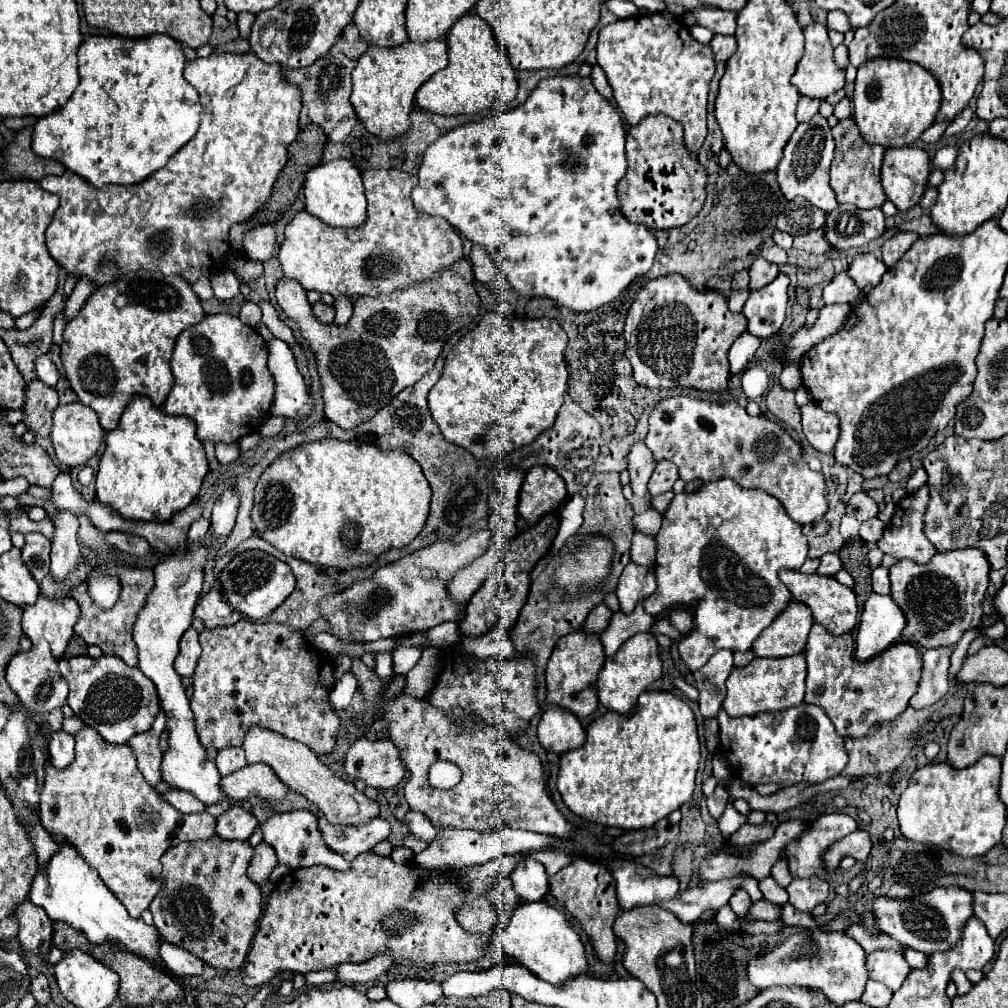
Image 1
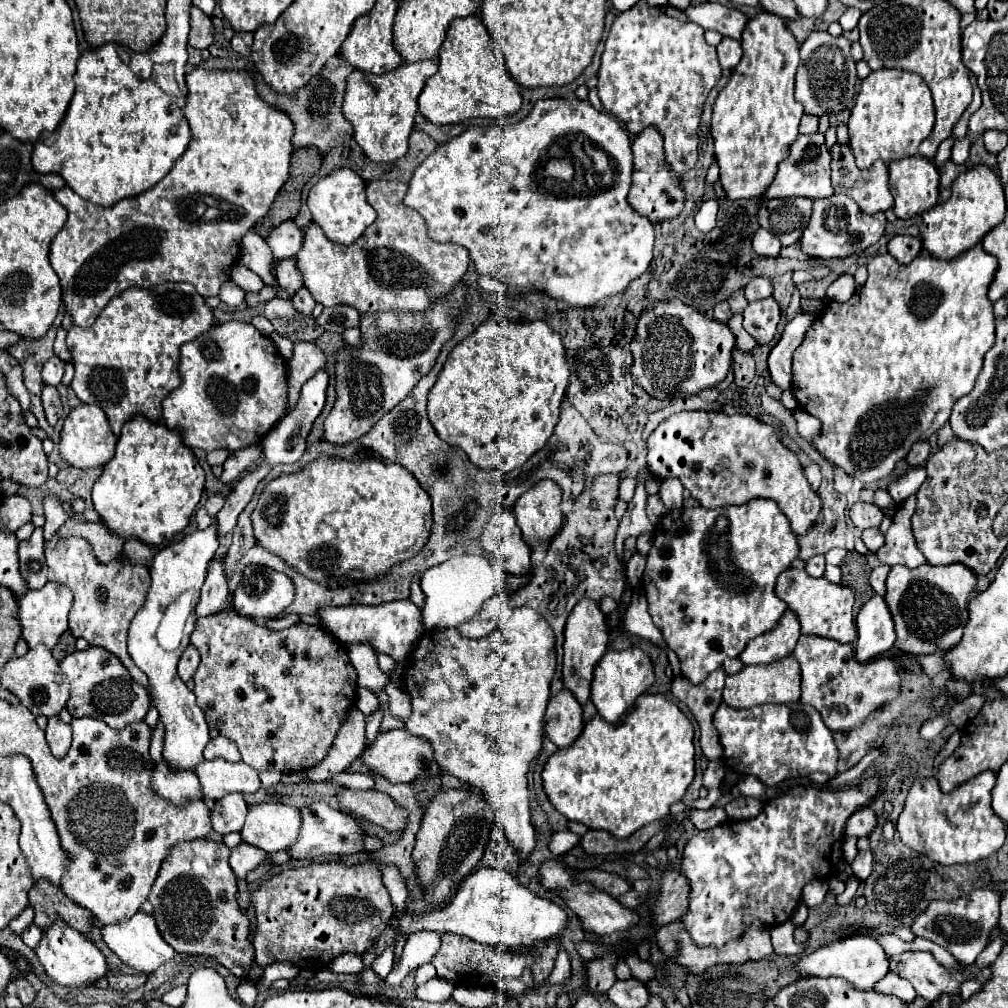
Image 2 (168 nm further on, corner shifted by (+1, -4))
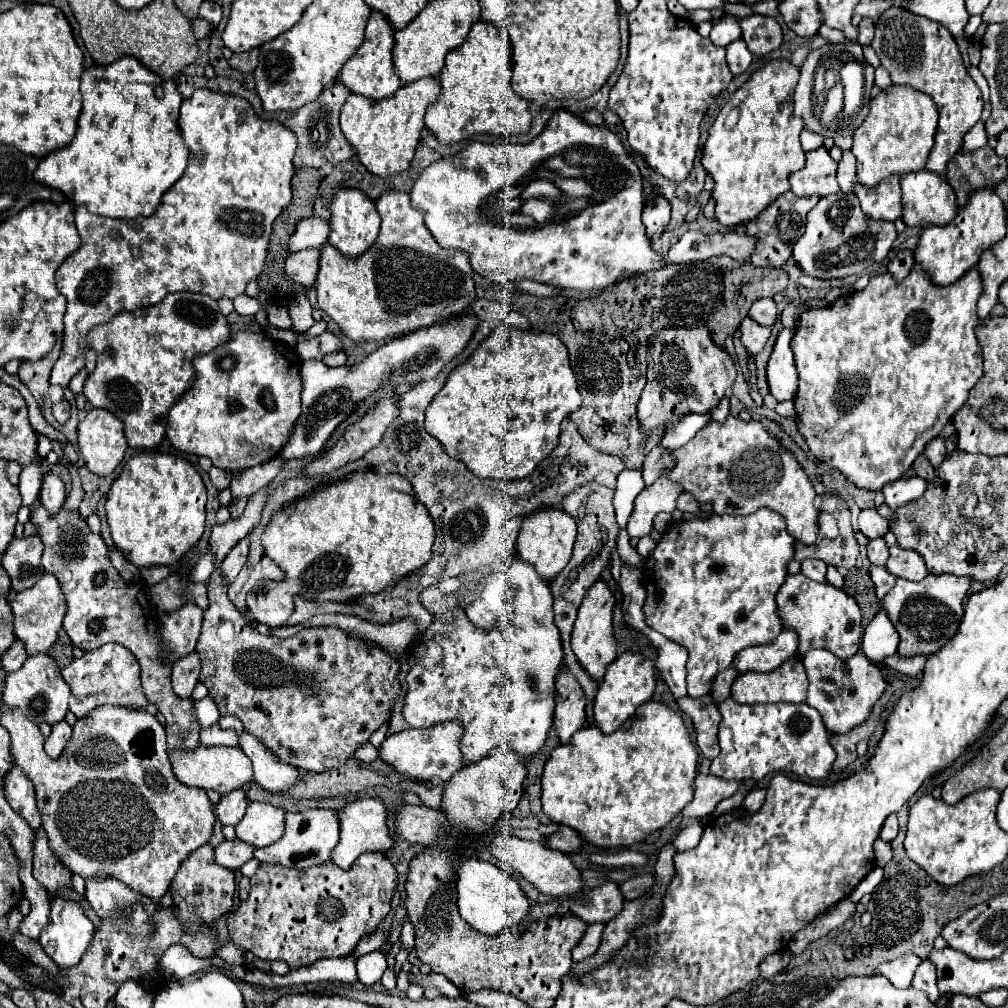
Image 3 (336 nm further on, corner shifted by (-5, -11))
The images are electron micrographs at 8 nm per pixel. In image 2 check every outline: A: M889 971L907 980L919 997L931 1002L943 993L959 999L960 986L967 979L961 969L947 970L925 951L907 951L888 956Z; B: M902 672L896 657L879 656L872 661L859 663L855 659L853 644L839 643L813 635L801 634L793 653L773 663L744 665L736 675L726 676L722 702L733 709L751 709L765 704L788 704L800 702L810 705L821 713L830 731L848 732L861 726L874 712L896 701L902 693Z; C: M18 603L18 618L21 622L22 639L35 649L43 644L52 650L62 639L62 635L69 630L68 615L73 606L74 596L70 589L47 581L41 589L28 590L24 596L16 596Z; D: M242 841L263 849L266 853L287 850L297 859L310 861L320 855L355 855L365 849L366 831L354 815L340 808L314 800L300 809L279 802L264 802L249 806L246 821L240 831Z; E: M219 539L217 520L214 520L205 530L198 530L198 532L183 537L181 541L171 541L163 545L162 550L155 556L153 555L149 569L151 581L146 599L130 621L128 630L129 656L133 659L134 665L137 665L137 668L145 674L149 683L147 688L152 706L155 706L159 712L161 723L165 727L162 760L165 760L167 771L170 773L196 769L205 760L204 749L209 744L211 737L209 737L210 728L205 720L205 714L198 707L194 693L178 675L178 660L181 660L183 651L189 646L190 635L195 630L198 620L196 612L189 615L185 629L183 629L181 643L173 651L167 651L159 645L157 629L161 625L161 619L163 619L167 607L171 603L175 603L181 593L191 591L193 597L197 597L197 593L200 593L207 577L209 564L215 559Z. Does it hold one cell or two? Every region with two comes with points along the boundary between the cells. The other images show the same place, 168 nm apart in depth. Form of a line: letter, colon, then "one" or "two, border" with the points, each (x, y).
A: one
B: two, border (792, 654), (800, 668), (800, 701)
C: one
D: two, border (300, 810), (301, 826), (295, 842), (288, 850)
E: one

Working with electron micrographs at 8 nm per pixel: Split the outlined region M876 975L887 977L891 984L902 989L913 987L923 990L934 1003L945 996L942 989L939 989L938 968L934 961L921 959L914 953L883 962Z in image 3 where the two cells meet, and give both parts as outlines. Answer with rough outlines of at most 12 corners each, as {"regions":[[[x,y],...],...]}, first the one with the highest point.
{"regions":[[[917,954],[880,964],[876,975],[894,986],[912,987],[922,959]],[[922,959],[912,987],[927,992],[934,1003],[945,996],[939,989],[938,968]]]}

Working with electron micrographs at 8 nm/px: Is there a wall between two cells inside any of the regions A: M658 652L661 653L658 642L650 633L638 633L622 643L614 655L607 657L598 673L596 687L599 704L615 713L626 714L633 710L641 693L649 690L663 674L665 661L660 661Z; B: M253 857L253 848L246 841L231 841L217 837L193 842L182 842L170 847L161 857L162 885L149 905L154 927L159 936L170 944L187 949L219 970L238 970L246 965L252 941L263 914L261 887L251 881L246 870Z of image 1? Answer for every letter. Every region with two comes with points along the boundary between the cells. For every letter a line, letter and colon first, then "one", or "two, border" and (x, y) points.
A: one
B: one

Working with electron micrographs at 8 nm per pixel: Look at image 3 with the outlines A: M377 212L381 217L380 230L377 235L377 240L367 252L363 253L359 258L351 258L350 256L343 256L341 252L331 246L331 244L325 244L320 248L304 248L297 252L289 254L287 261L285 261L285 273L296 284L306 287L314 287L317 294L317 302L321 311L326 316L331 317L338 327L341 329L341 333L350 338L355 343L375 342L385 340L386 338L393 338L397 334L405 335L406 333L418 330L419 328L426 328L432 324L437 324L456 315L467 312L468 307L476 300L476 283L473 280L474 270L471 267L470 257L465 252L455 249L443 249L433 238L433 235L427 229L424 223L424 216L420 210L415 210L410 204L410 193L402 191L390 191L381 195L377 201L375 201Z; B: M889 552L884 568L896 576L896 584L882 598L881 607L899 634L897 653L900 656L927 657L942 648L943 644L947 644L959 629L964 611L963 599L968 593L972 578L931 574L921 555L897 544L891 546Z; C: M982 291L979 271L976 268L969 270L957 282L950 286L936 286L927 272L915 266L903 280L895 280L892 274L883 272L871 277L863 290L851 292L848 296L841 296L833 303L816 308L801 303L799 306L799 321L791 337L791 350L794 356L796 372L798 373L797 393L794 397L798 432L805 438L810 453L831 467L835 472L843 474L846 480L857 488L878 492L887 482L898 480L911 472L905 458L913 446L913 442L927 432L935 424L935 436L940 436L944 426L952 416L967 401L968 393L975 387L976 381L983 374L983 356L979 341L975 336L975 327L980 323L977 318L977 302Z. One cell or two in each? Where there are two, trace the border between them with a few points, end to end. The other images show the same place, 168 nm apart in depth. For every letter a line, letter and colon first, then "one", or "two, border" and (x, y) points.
A: two, border (321, 247), (319, 252), (319, 269), (314, 286)
B: two, border (930, 573), (927, 573), (919, 581), (910, 581), (905, 577), (896, 578)
C: one

